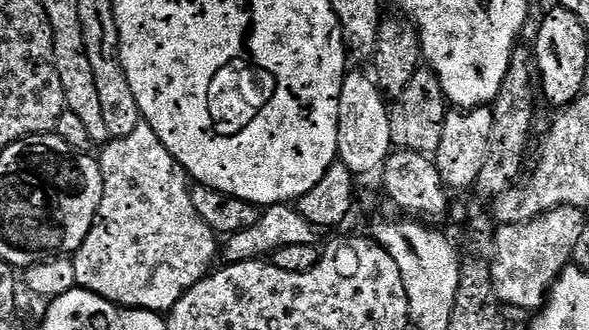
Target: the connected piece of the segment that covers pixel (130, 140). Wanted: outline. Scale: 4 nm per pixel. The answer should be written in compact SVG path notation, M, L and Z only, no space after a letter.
M143 122L139 126L135 126L135 130L131 130L131 134L110 139L109 143L100 149L100 152L101 173L105 175L103 178L103 198L99 202L99 210L96 218L93 219L93 225L87 238L81 243L79 250L72 253L71 256L75 266L77 287L86 288L91 294L99 294L99 298L107 298L107 302L118 304L120 308L142 308L158 314L168 313L169 309L174 308L179 302L179 298L183 298L185 292L188 292L190 288L195 287L200 280L209 275L214 267L213 259L216 261L219 256L218 233L213 232L211 226L207 226L207 222L203 222L203 218L199 218L199 214L195 214L195 206L191 206L191 194L189 193L190 177L181 167L181 163L169 153L167 146L163 146L163 142L157 137L155 130L151 130L149 124Z

